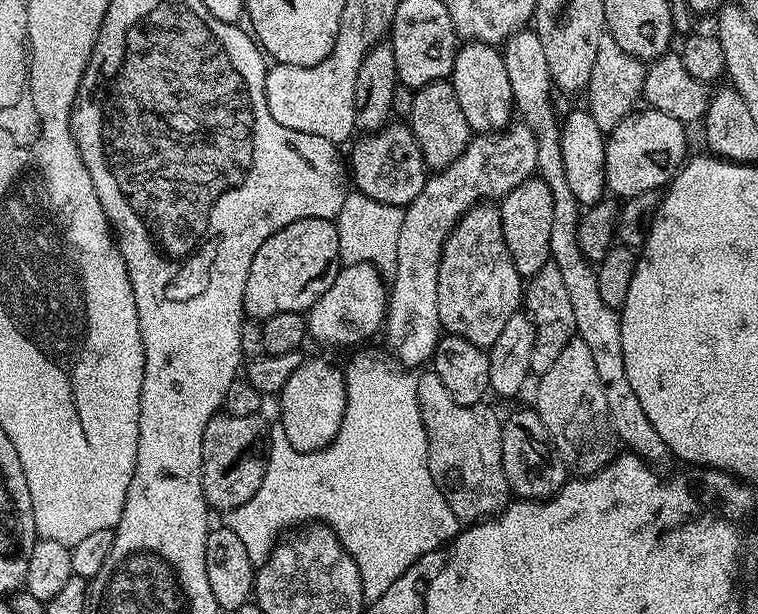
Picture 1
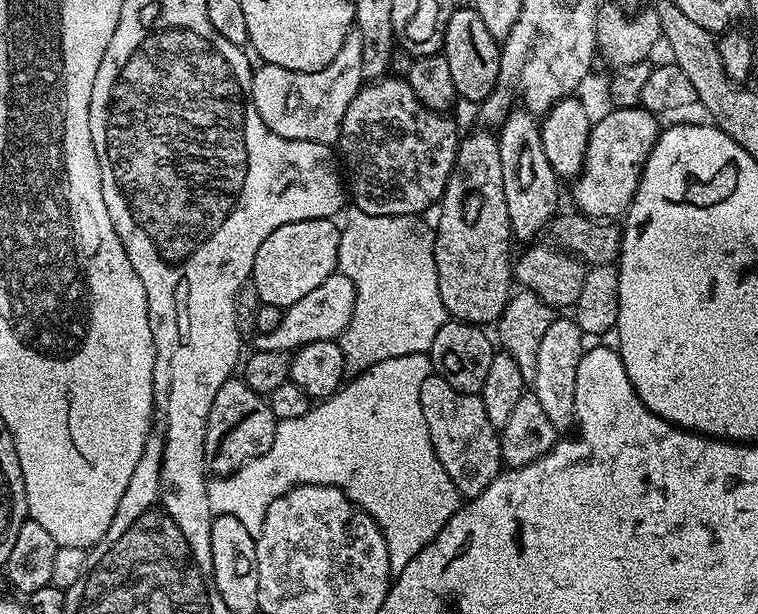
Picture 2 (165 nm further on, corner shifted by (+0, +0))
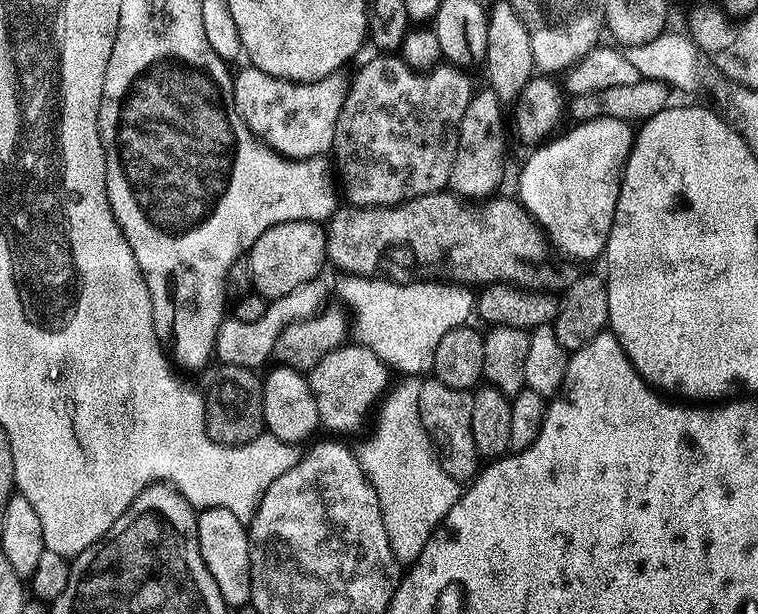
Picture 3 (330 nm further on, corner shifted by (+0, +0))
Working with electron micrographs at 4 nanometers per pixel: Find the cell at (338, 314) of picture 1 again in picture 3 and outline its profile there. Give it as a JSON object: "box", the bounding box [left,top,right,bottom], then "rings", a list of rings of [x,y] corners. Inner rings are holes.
{"box":[215,277,327,369],"rings":[[[316,277],[310,282],[303,283],[297,289],[290,290],[290,293],[271,301],[265,314],[257,322],[238,322],[232,317],[226,318],[220,324],[219,332],[216,335],[215,357],[225,367],[259,369],[265,361],[271,359],[274,343],[278,335],[288,325],[296,321],[307,320],[315,316],[325,305],[327,292],[326,284],[321,277]]]}

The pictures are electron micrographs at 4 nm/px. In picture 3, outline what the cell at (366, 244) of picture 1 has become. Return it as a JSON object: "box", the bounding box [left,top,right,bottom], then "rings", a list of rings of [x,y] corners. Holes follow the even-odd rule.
{"box":[334,278,474,378],"rings":[[[340,278],[334,292],[354,313],[354,332],[360,335],[357,336],[359,343],[374,350],[389,369],[396,371],[397,368],[404,372],[400,374],[420,378],[431,373],[438,342],[442,342],[450,330],[463,328],[471,321],[468,319],[473,319],[474,296],[462,286],[445,286],[439,282],[408,283],[412,284],[386,284],[380,278]]]}

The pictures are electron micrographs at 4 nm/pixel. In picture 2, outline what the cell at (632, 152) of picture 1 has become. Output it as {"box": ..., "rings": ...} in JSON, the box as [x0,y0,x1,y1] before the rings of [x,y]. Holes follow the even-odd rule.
{"box":[572,108,662,218],"rings":[[[617,108],[597,119],[592,125],[590,142],[586,146],[584,170],[575,177],[572,196],[581,213],[589,218],[620,218],[628,211],[638,190],[642,170],[662,131],[657,117],[645,108]]]}

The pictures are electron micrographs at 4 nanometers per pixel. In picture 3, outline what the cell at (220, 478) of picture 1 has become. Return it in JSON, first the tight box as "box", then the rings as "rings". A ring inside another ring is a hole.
{"box":[204,367,264,448],"rings":[[[225,367],[224,373],[206,388],[204,409],[206,430],[214,442],[227,448],[237,448],[260,439],[264,426],[264,381],[250,368]]]}

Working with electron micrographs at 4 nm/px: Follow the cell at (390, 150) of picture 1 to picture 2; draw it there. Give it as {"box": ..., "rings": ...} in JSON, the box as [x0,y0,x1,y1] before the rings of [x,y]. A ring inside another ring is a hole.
{"box":[338,78,462,216],"rings":[[[385,78],[365,83],[354,102],[346,106],[338,141],[338,156],[346,173],[351,203],[375,216],[427,213],[427,208],[432,203],[433,207],[446,190],[462,139],[450,117],[418,102],[407,79]]]}

